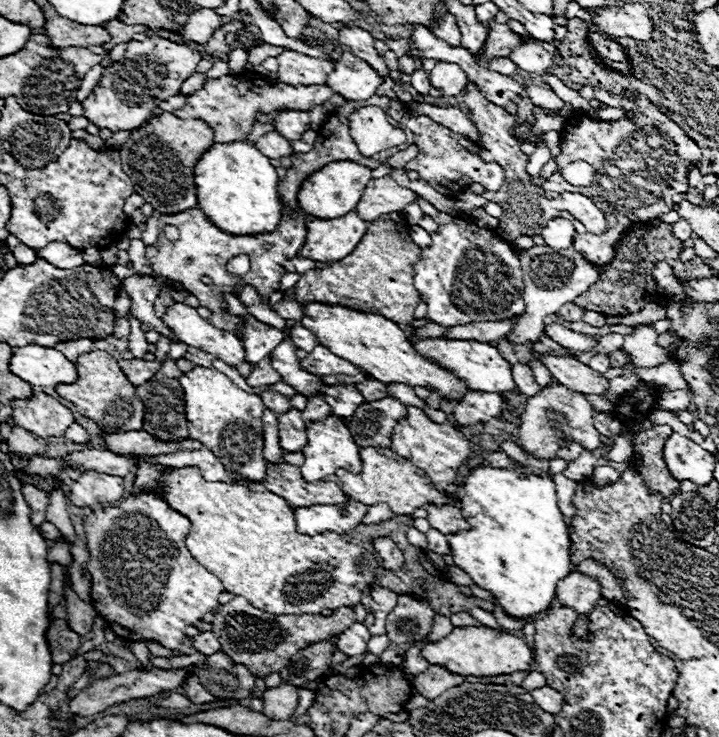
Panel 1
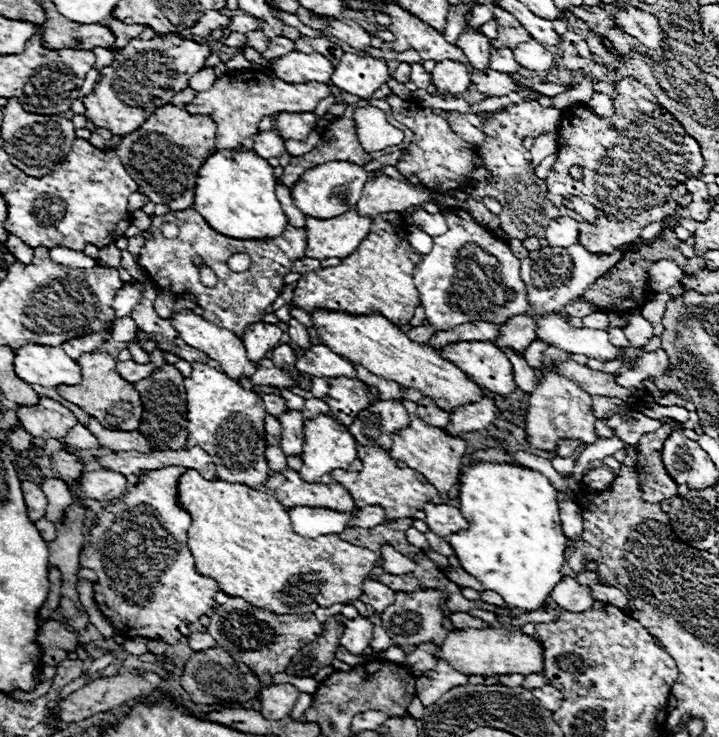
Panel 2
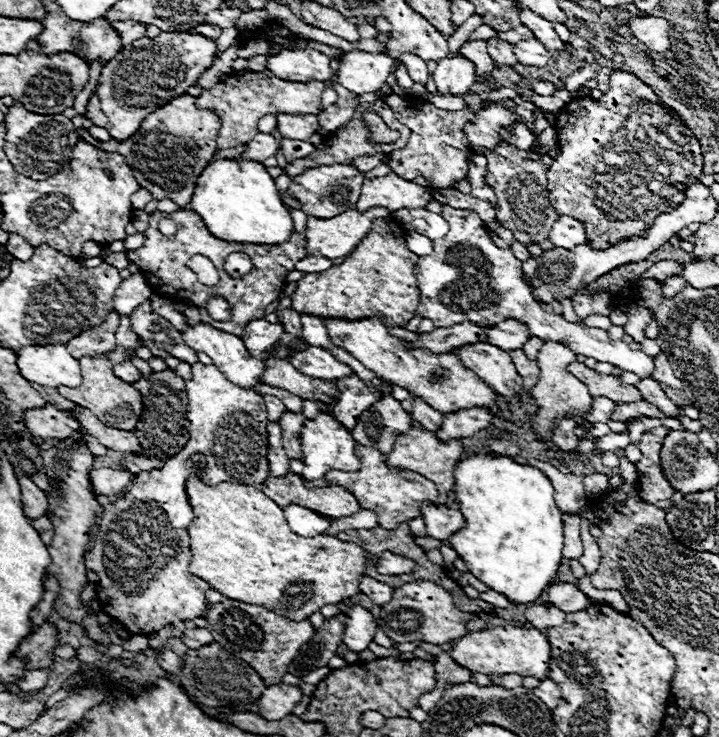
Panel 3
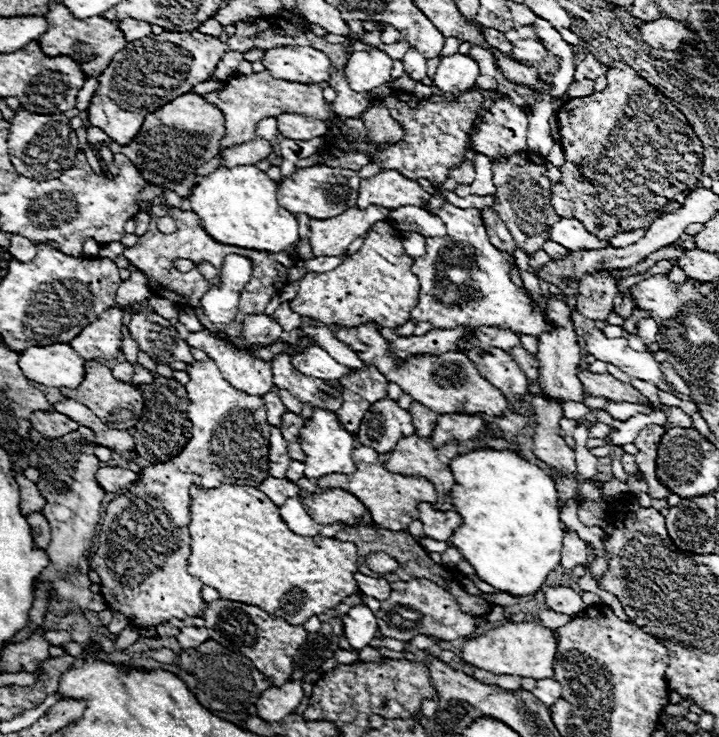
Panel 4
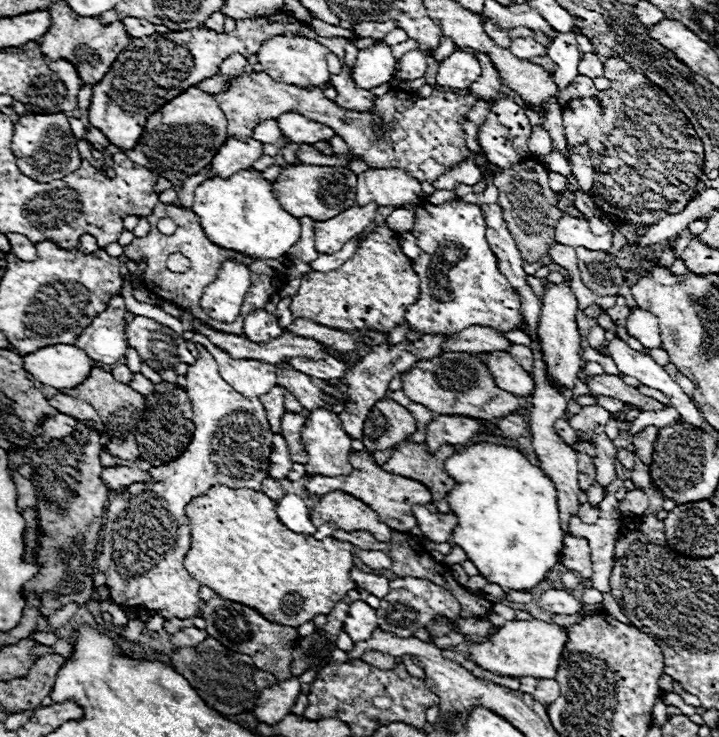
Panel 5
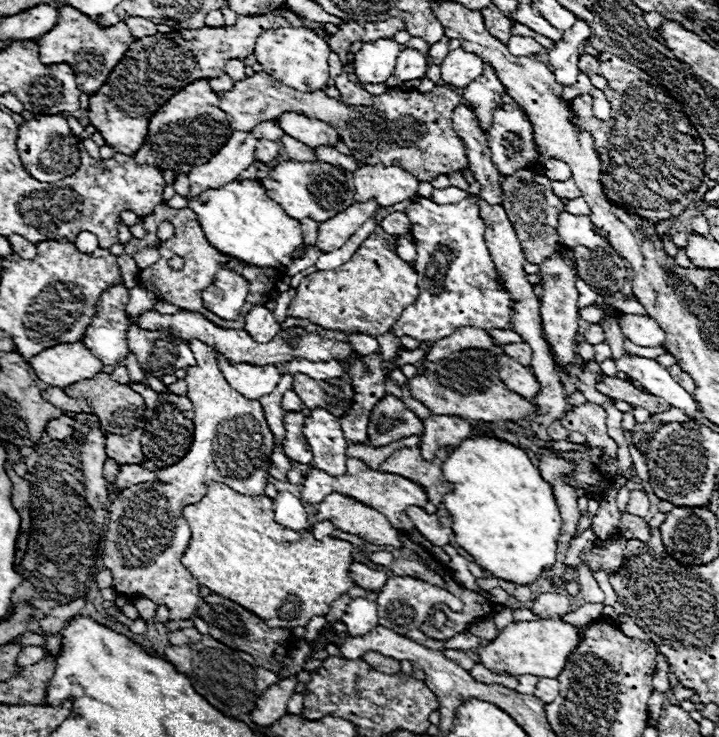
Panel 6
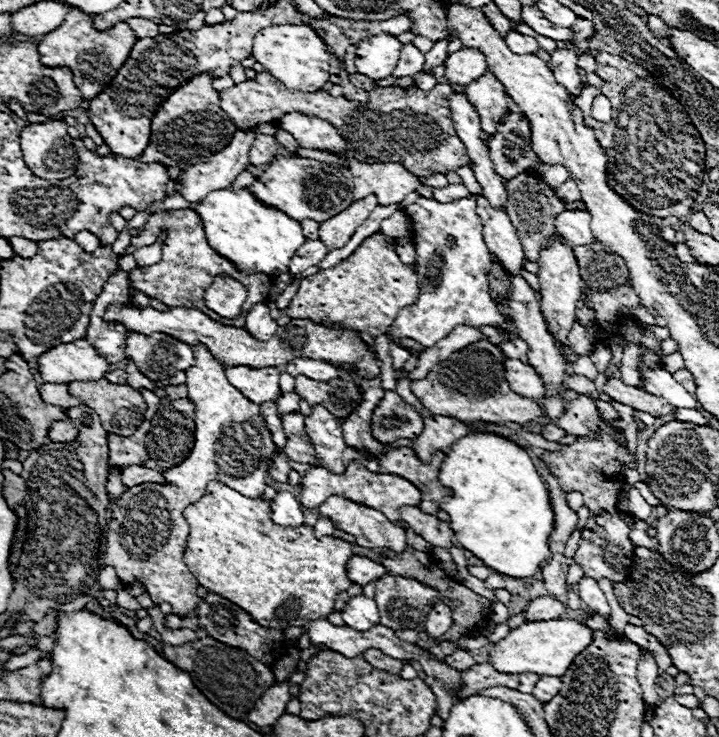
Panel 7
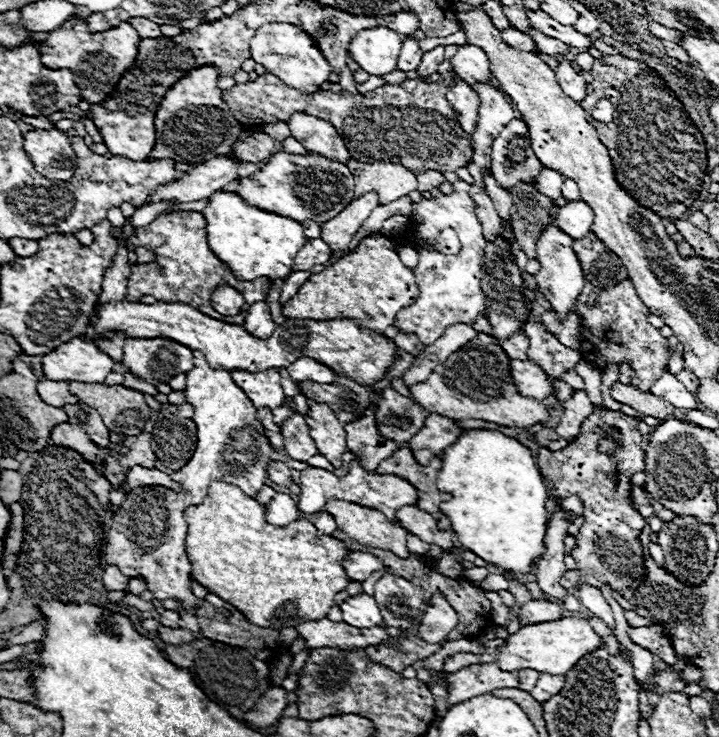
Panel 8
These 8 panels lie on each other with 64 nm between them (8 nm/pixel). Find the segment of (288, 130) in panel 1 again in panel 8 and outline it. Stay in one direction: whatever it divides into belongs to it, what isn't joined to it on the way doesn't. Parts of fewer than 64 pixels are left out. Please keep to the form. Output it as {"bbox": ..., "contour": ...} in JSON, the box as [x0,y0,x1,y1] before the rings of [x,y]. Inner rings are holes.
{"bbox":[288,112,350,164],"contour":[[[296,112],[288,120],[288,128],[290,128],[292,136],[306,150],[320,154],[324,158],[330,158],[334,162],[342,162],[342,164],[346,164],[350,160],[350,152],[342,140],[342,136],[336,132],[336,128],[330,122],[304,114],[304,112]]]}

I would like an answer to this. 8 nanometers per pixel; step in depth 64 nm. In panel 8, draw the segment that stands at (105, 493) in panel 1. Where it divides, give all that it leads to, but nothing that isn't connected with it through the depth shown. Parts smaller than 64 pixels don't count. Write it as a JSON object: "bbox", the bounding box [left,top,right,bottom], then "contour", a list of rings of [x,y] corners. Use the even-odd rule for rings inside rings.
{"bbox":[126,466,180,492],"contour":[[[134,466],[128,476],[126,476],[126,482],[130,488],[134,486],[164,486],[164,488],[172,488],[176,492],[180,492],[180,484],[174,482],[168,474],[156,470],[156,468],[142,468],[142,466]]]}

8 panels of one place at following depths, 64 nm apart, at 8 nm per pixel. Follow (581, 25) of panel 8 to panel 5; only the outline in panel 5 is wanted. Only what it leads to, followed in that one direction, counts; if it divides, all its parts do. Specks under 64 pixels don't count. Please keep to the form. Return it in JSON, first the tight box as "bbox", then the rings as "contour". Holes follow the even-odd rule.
{"bbox":[548,30,580,102],"contour":[[[572,30],[572,32],[566,32],[566,34],[558,32],[554,38],[550,38],[552,44],[548,46],[548,56],[556,64],[554,80],[556,80],[556,86],[558,86],[558,93],[550,99],[550,102],[557,102],[562,88],[572,84],[574,78],[578,76],[580,52],[578,52],[576,36],[578,36],[578,32]]]}

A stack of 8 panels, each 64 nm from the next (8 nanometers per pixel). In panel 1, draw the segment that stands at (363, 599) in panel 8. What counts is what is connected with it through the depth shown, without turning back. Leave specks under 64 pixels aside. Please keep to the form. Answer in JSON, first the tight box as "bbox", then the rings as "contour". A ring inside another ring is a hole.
{"bbox":[338,622,372,656],"contour":[[[354,622],[350,628],[346,628],[340,638],[338,638],[338,650],[342,650],[346,656],[358,656],[358,654],[366,654],[366,644],[372,638],[368,626],[364,626],[364,622]]]}

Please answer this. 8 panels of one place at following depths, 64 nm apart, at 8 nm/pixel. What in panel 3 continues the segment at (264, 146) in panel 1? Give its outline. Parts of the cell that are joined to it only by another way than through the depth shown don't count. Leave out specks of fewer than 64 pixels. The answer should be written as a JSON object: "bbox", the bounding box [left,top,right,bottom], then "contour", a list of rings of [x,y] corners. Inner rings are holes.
{"bbox":[238,134,280,162],"contour":[[[256,134],[254,140],[250,140],[250,142],[246,144],[246,150],[244,150],[238,158],[264,162],[268,156],[276,156],[278,150],[280,150],[278,140],[276,140],[272,134]]]}

